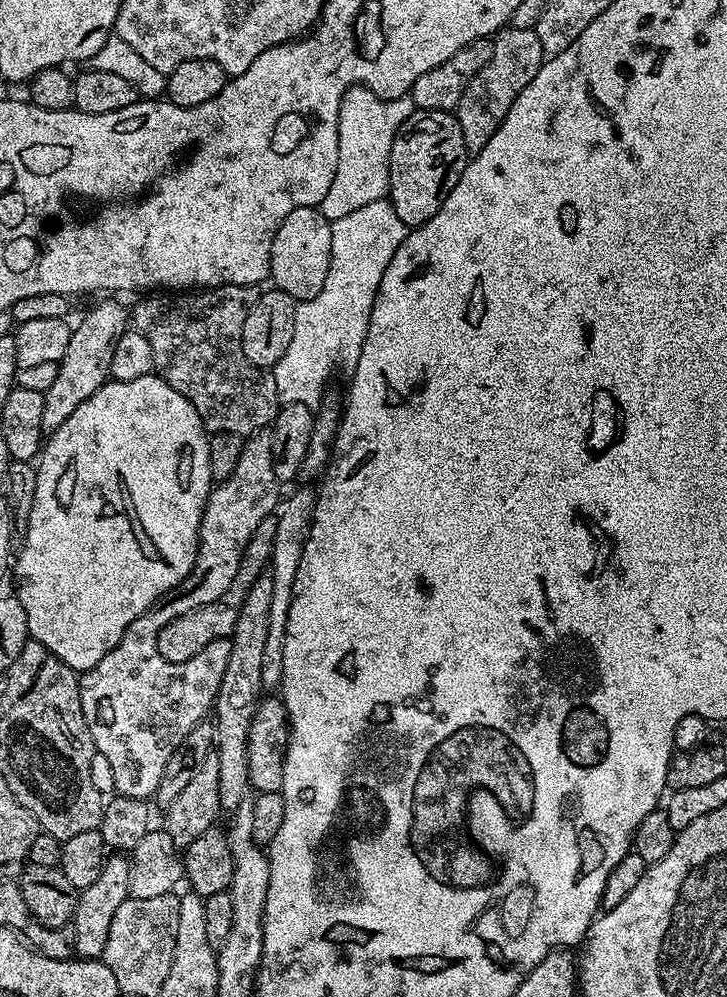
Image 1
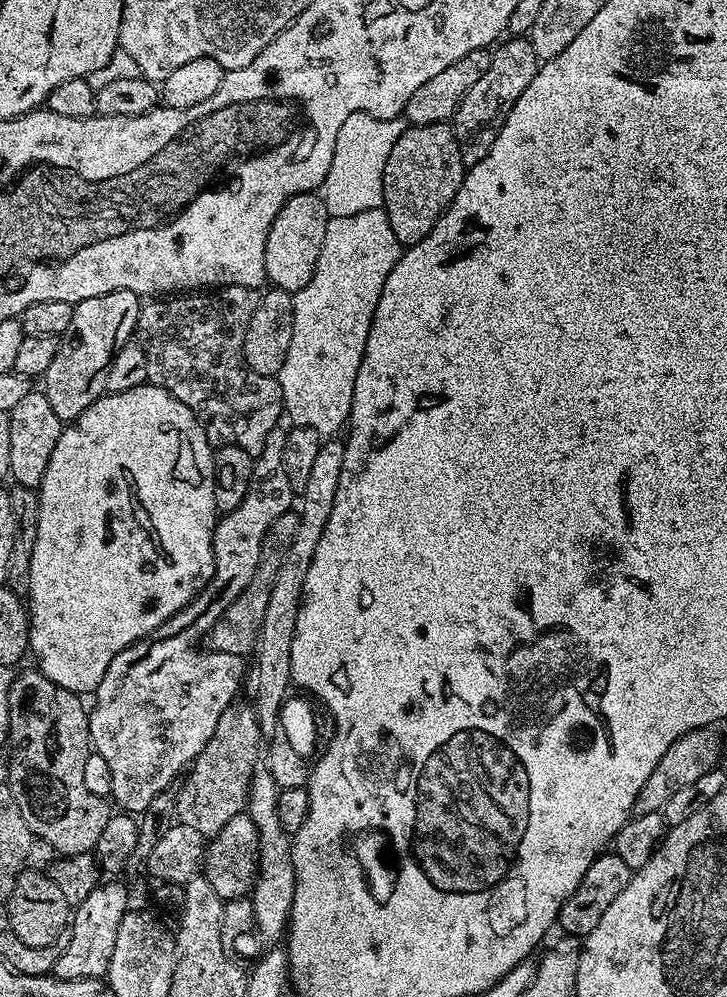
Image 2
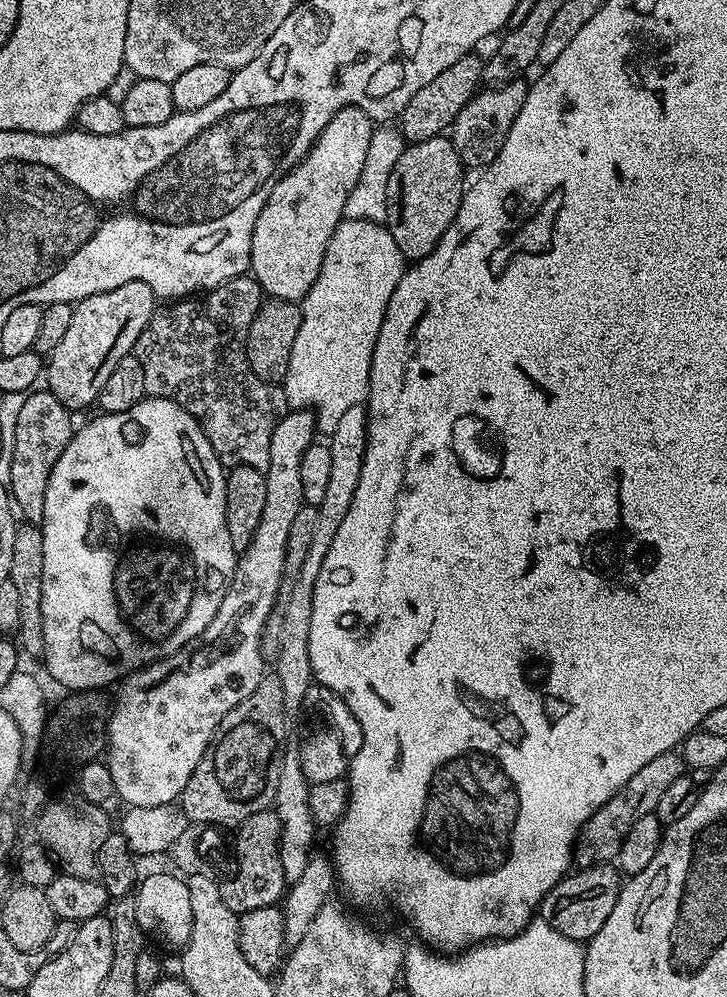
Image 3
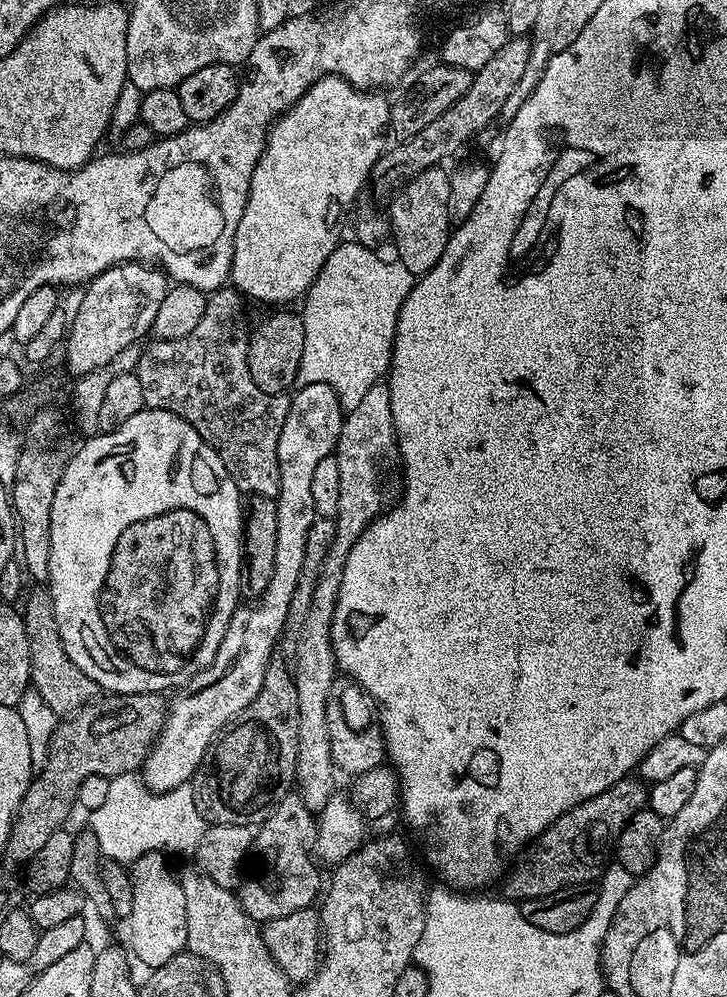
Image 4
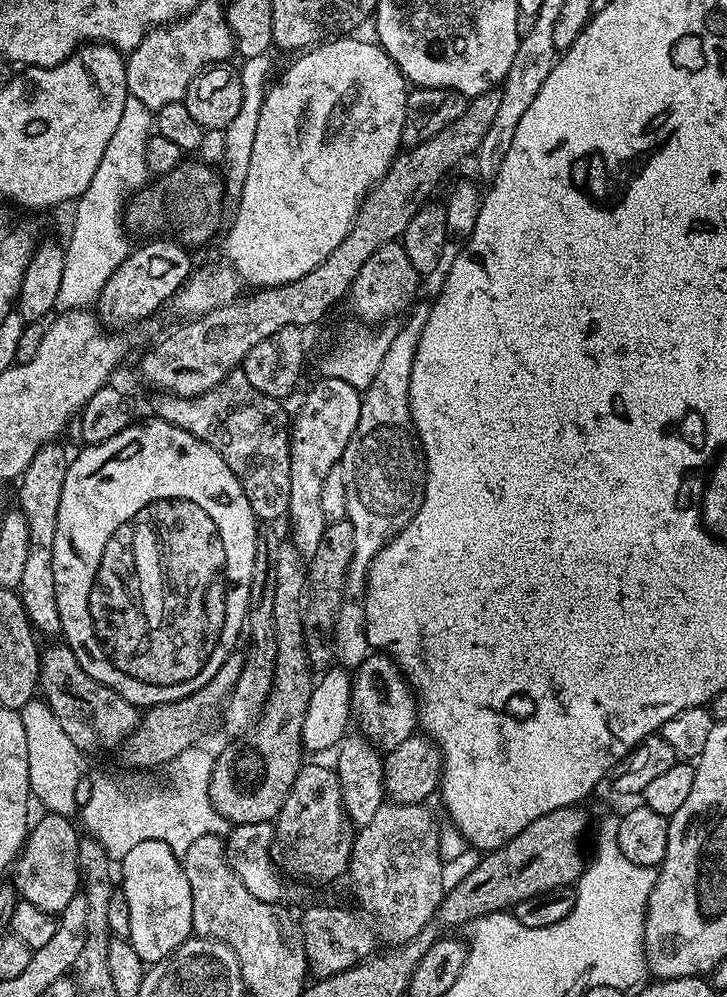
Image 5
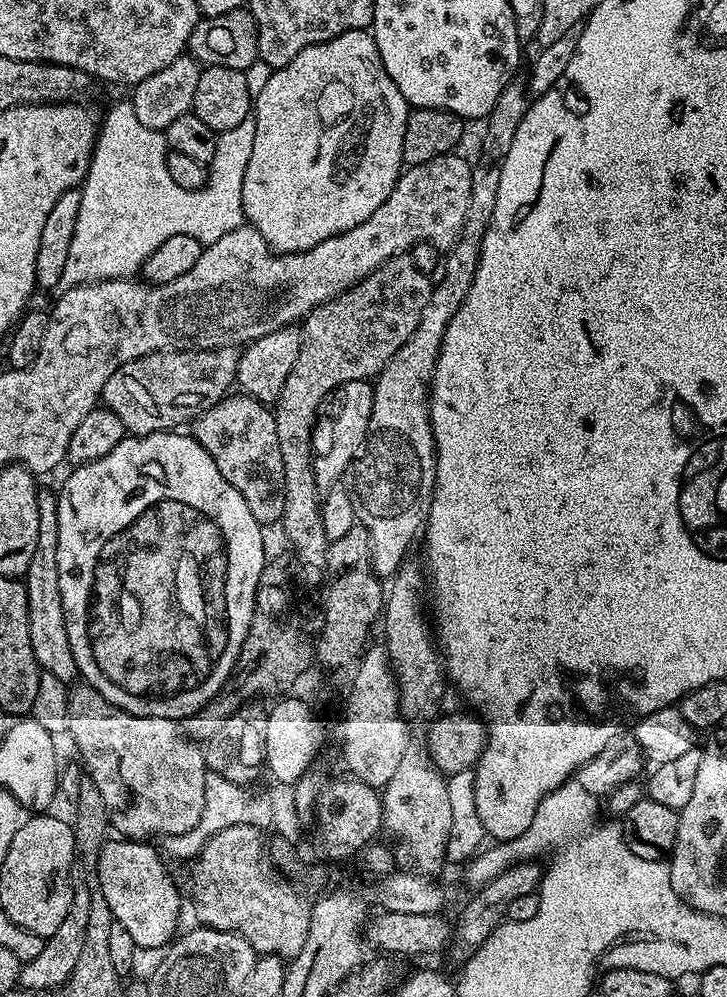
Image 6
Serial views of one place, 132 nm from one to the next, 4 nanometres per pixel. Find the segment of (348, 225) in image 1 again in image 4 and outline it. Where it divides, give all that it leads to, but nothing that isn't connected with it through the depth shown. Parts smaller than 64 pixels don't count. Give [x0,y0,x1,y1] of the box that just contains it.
[296,242,414,410]

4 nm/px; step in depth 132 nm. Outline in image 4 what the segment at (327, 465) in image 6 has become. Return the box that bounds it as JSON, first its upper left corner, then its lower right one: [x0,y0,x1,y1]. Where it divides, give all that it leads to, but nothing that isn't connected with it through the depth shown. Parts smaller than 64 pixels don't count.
[142,382,345,792]

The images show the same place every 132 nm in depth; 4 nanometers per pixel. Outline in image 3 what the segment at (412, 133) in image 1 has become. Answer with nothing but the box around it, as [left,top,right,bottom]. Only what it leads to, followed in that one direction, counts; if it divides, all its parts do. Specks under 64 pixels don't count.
[386,135,466,261]

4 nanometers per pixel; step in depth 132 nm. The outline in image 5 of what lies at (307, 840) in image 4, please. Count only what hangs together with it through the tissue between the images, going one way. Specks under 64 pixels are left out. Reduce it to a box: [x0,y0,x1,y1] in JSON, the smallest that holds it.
[274,763,357,884]

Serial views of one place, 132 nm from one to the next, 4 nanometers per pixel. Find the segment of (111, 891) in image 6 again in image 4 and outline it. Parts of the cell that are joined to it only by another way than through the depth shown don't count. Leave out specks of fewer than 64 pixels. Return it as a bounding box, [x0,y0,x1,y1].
[128,852,188,970]

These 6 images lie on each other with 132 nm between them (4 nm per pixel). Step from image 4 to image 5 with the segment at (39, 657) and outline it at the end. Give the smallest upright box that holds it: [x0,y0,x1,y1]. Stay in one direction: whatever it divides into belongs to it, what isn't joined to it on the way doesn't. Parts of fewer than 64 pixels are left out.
[39,642,138,754]

